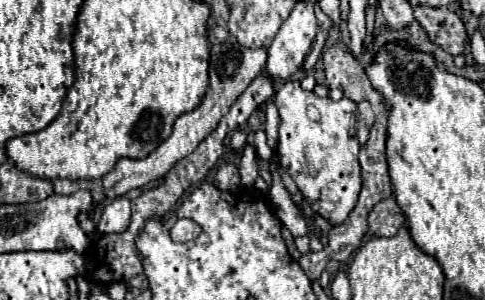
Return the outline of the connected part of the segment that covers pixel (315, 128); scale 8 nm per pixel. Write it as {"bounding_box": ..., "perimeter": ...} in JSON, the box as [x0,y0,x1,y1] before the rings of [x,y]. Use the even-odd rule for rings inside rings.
{"bounding_box":[275,80,361,224],"perimeter":[[[297,80],[285,82],[275,92],[275,106],[279,110],[279,164],[291,174],[303,198],[311,204],[313,212],[323,216],[329,224],[343,224],[357,204],[361,192],[359,168],[359,142],[355,136],[357,104],[349,98],[339,102],[319,98],[313,92],[301,90]]]}

